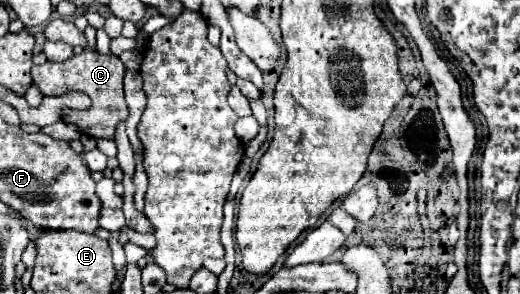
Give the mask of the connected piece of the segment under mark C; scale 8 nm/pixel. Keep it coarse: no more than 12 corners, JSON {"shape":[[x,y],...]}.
{"shape":[[84,49],[32,67],[42,95],[72,89],[92,107],[66,109],[84,135],[114,139],[128,119],[118,57]]}

